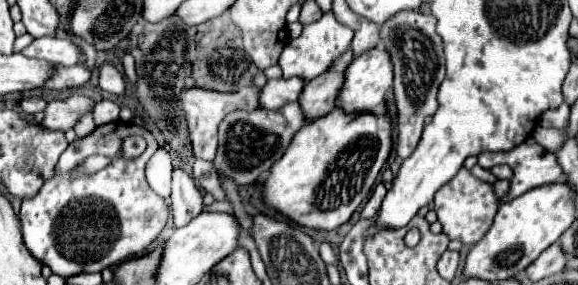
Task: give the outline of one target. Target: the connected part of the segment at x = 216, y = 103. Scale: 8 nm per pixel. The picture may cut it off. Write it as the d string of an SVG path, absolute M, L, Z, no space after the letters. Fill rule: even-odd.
M191 88L191 90L181 92L179 104L183 106L187 122L189 122L189 132L191 132L191 142L193 142L195 156L201 158L201 160L211 162L211 158L215 158L215 150L217 150L217 126L233 110L247 110L247 104L249 104L249 110L259 108L259 90L243 88L235 94L219 94L219 92L213 92L213 90Z

